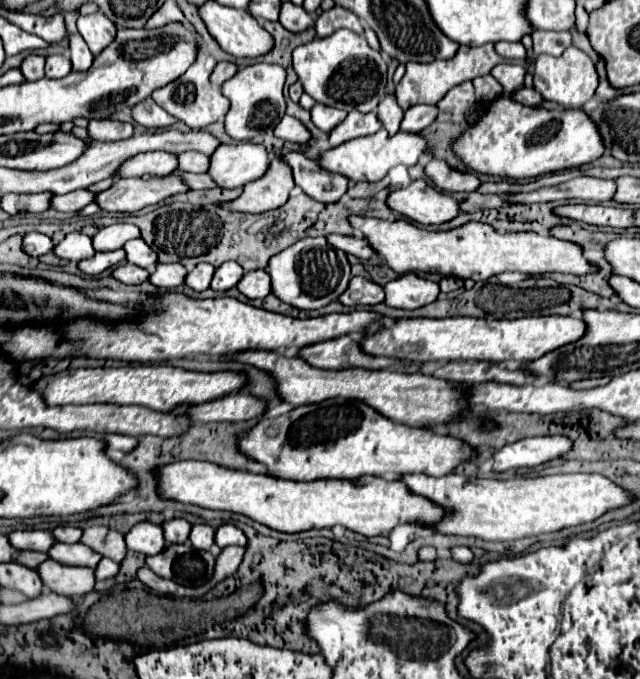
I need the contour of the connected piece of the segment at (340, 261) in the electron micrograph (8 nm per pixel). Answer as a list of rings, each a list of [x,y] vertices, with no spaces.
[[[306,236],[304,240],[296,240],[296,244],[272,256],[268,262],[268,274],[272,280],[272,294],[276,298],[300,310],[318,310],[330,302],[336,302],[338,296],[346,290],[350,280],[350,264],[346,254],[332,248],[324,236]]]

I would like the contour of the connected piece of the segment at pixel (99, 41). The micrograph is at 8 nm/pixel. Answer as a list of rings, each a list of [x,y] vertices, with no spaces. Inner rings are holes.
[[[94,12],[78,18],[78,32],[86,40],[90,52],[98,56],[116,38],[116,24],[112,24],[102,12]]]

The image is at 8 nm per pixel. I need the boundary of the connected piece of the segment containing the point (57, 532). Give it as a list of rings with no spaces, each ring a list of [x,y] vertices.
[[[58,526],[58,528],[52,530],[52,536],[58,542],[78,542],[80,536],[82,536],[82,530],[80,528],[72,528],[72,526]]]

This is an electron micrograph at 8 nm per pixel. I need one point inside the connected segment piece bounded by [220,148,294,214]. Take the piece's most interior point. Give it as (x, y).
(269, 192)

